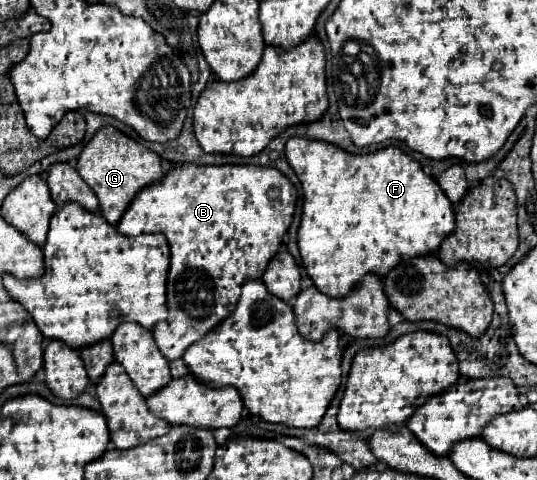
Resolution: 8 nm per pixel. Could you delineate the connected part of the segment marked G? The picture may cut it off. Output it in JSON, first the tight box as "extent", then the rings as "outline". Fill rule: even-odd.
{"extent":[77,126,163,224],"outline":[[[103,126],[83,146],[83,150],[77,158],[77,172],[99,198],[99,210],[109,224],[119,222],[119,218],[125,212],[125,208],[129,206],[129,202],[143,186],[159,182],[163,176],[161,158],[153,150],[149,150],[141,142],[135,142],[133,138],[125,136],[123,132],[119,132],[113,126]]]}

